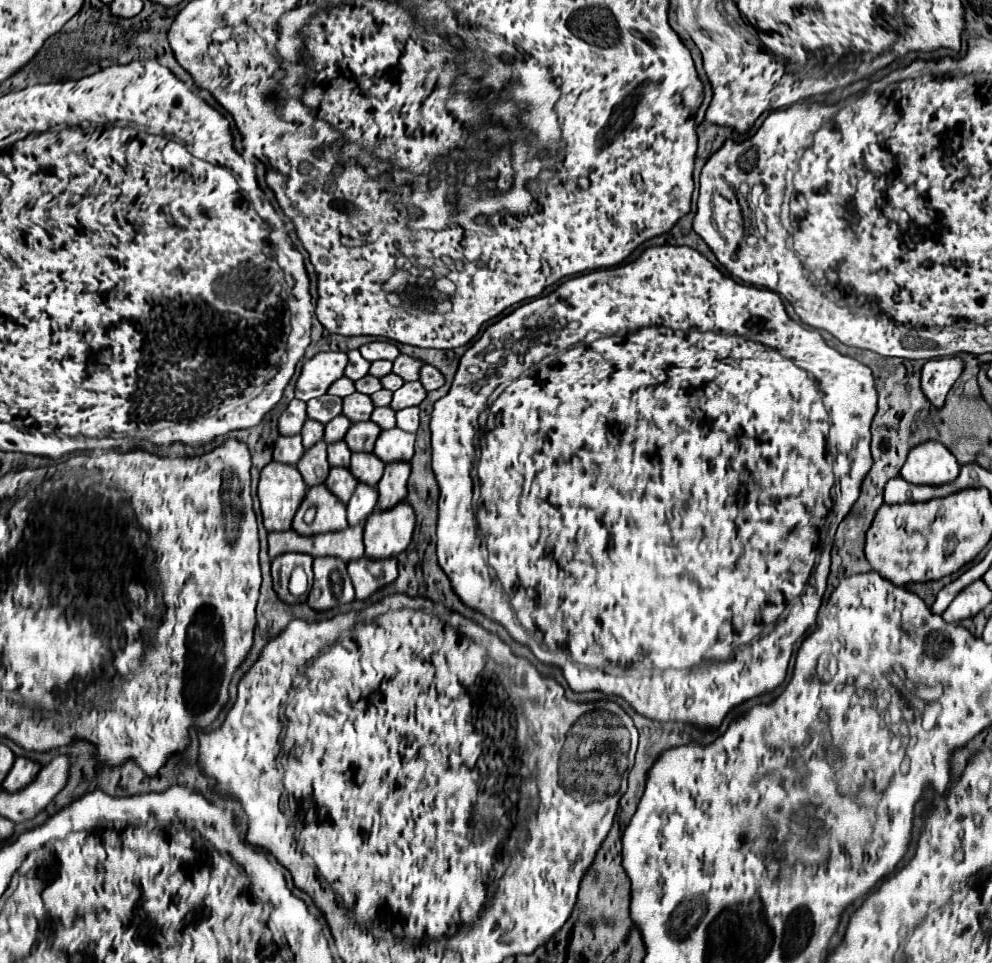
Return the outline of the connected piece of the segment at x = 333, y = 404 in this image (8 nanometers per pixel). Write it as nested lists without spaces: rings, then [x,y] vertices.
[[[319,396],[315,400],[309,400],[307,402],[307,418],[311,420],[317,420],[321,424],[327,424],[329,420],[333,420],[335,416],[341,414],[341,404],[343,400],[337,398],[337,396]]]

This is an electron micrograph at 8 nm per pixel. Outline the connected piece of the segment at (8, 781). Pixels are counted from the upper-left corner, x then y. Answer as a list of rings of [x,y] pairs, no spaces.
[[[15,758],[9,774],[3,780],[3,790],[7,792],[17,792],[21,788],[25,788],[27,784],[31,784],[31,780],[35,780],[37,772],[41,770],[41,766],[29,758]]]

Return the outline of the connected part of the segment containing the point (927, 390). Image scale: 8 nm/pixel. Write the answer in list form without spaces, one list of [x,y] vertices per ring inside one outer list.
[[[959,358],[925,362],[921,370],[921,390],[935,408],[941,408],[945,404],[945,396],[951,390],[953,382],[959,378],[961,370],[963,362]]]

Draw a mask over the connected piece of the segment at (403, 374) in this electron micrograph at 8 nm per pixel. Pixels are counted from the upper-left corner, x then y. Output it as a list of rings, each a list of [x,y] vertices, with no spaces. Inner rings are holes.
[[[401,354],[395,362],[393,362],[393,374],[397,374],[399,378],[403,378],[405,382],[411,382],[411,380],[419,380],[419,368],[423,366],[421,360],[415,360],[411,356],[405,356]]]

